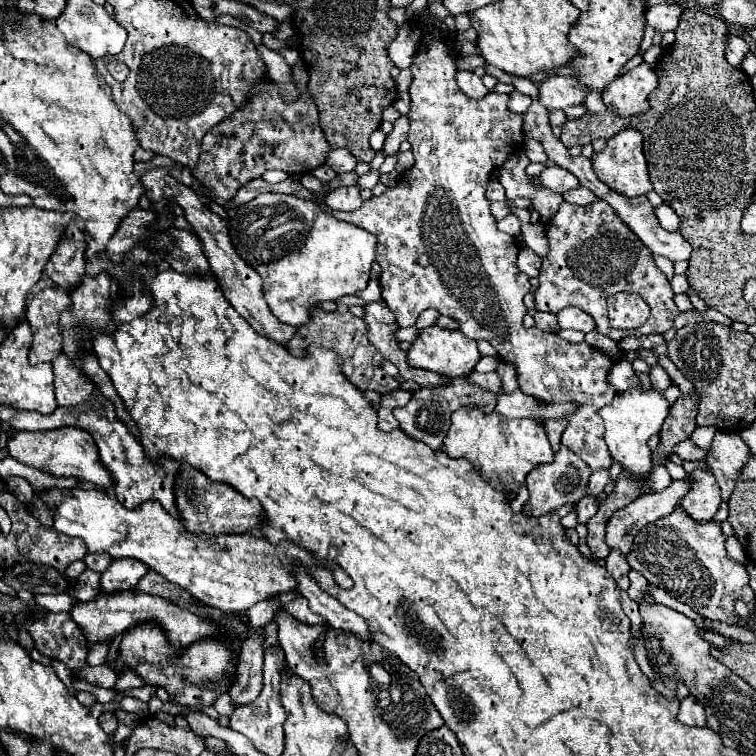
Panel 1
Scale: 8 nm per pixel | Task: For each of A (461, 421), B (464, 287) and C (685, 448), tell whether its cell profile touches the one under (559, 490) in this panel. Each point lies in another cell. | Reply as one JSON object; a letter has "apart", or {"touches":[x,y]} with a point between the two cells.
{"A":{"touches":[536,465]},"B":{"touches":[578,456]},"C":"apart"}

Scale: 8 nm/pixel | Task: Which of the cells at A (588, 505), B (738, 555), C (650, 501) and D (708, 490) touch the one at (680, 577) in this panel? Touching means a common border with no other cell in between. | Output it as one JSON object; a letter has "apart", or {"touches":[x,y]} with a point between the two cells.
{"A":"apart","B":{"touches":[730,556]},"C":{"touches":[650,523]},"D":{"touches":[691,516]}}

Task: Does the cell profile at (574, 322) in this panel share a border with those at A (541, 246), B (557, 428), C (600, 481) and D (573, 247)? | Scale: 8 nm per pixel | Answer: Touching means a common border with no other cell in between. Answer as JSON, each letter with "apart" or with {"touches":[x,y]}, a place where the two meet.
{"A":"apart","B":"apart","C":"apart","D":{"touches":[582,310]}}

